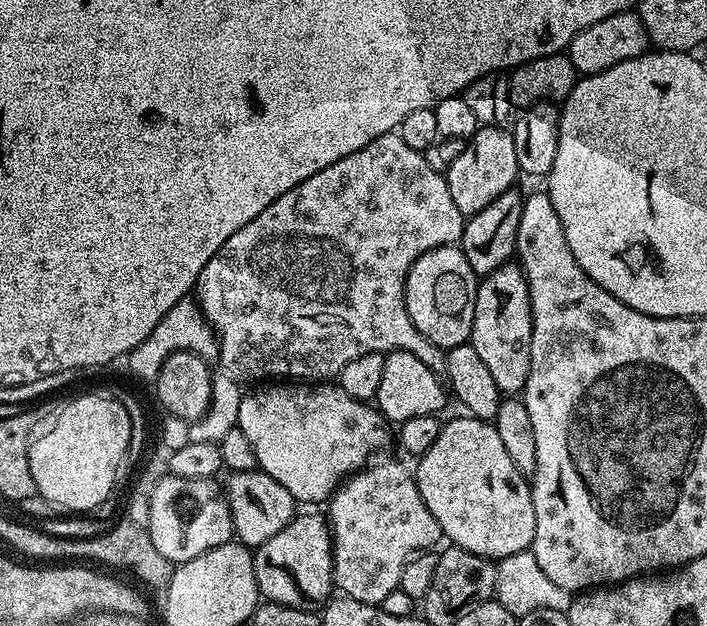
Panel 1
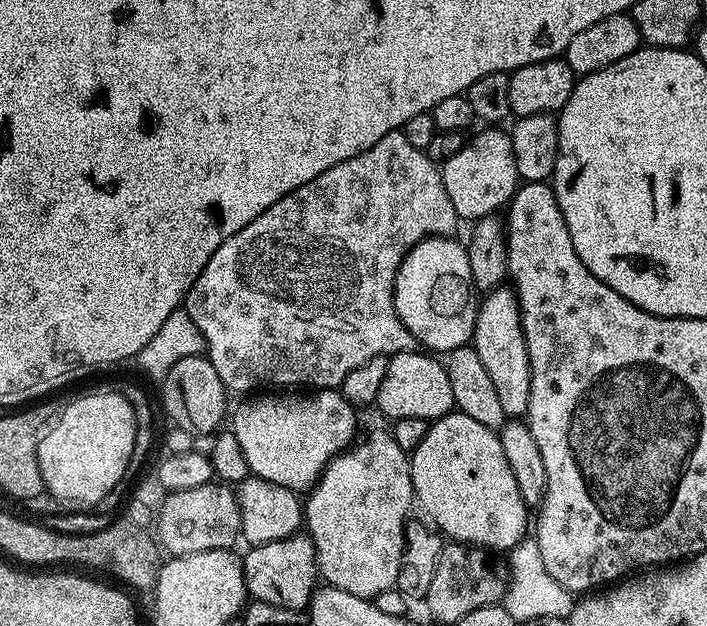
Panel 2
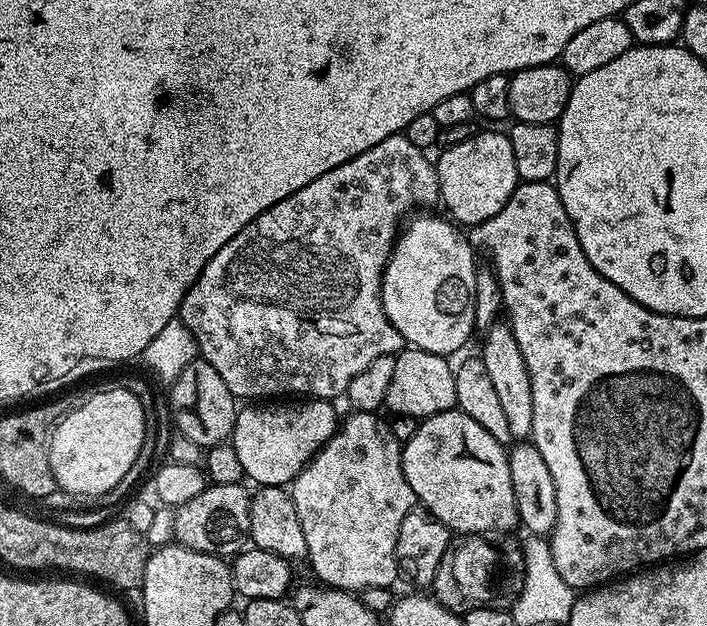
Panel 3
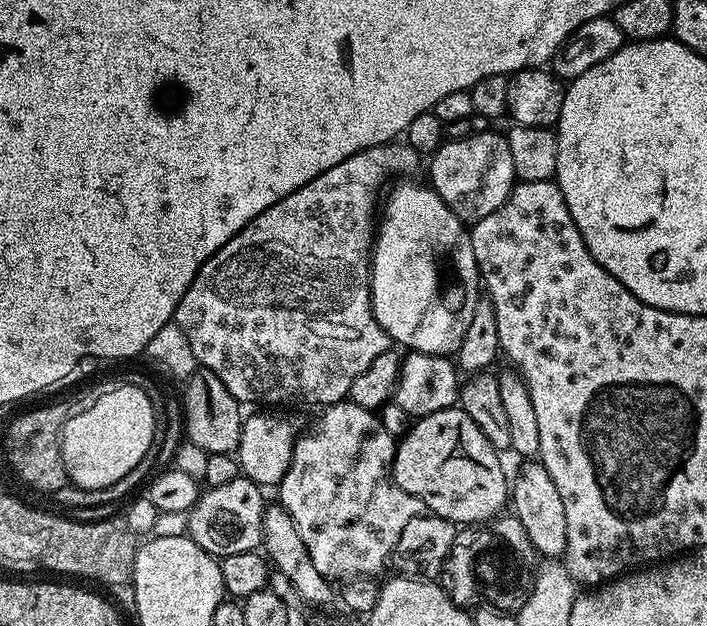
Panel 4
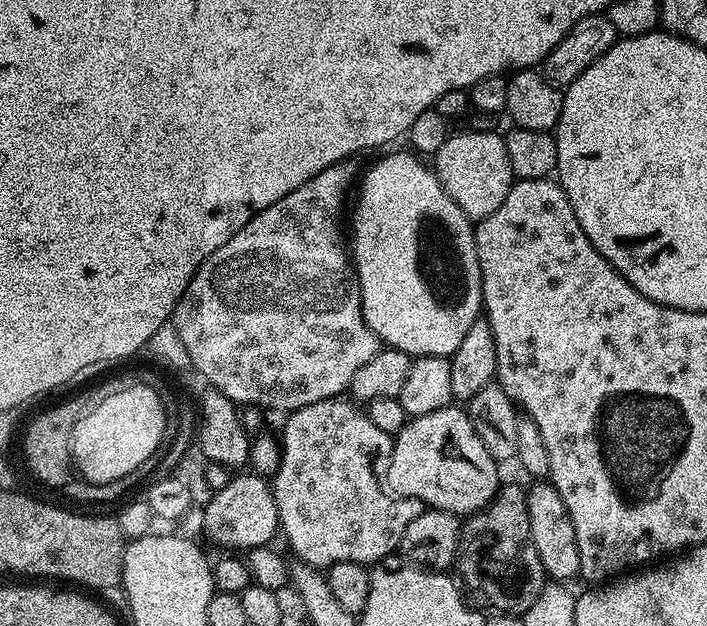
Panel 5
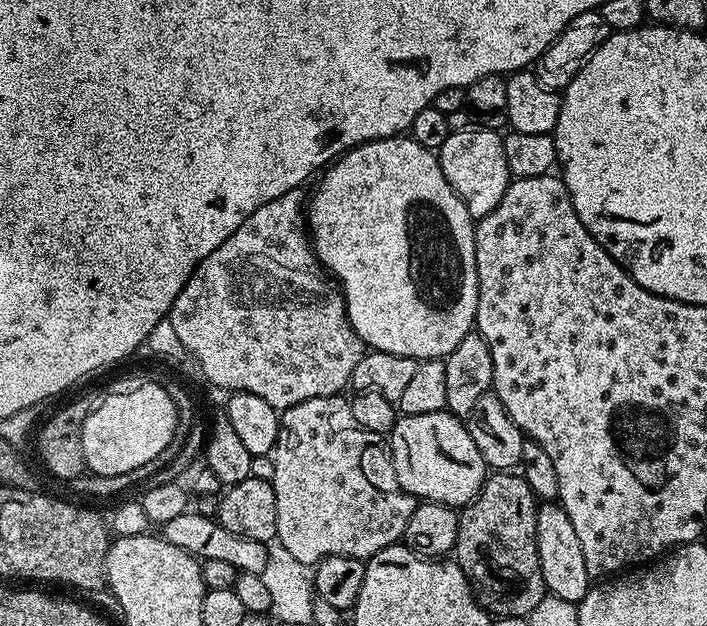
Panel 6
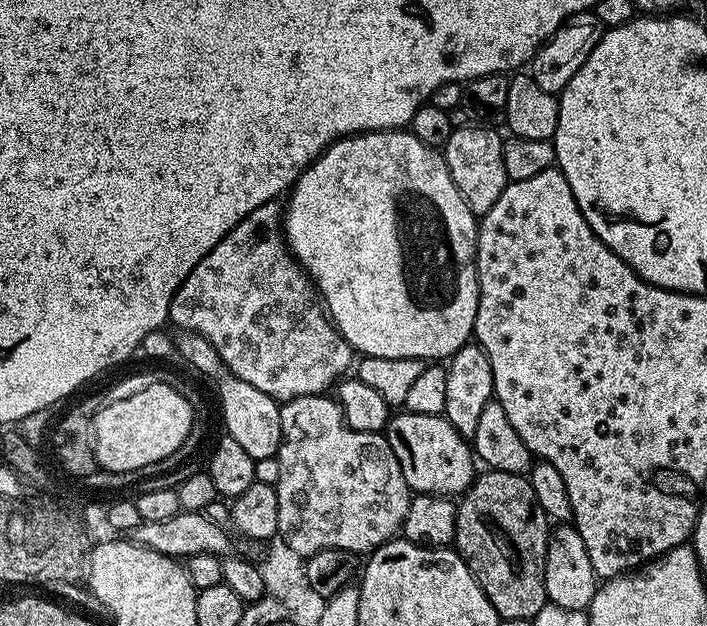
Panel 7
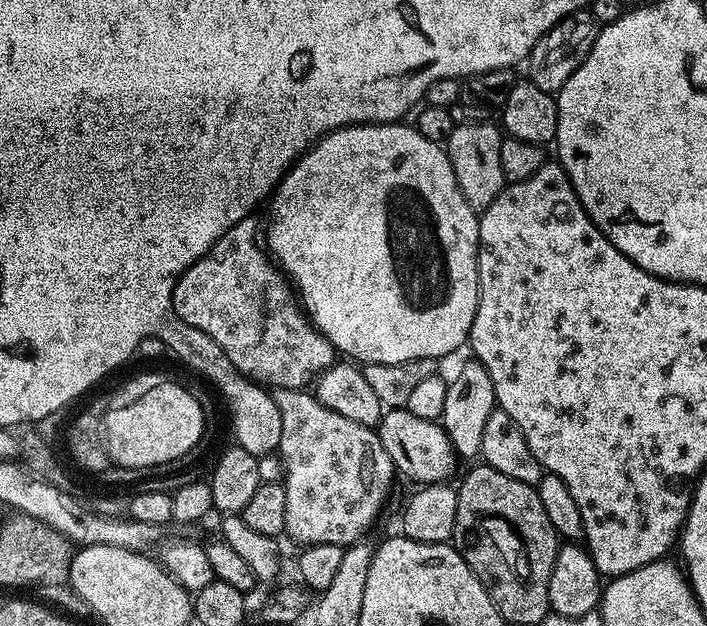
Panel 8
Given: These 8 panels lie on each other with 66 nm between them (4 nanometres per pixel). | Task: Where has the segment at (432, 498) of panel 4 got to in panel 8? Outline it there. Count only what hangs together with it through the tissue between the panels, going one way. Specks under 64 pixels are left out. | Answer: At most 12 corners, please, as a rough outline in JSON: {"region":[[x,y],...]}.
{"region":[[407,407],[378,425],[393,469],[417,485],[447,481],[458,457],[435,420]]}

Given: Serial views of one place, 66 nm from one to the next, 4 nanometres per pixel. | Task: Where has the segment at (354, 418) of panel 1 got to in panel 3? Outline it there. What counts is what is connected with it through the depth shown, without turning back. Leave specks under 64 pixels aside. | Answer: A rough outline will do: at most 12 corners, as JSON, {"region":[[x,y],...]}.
{"region":[[252,402],[230,443],[256,486],[292,479],[337,430],[337,405]]}

